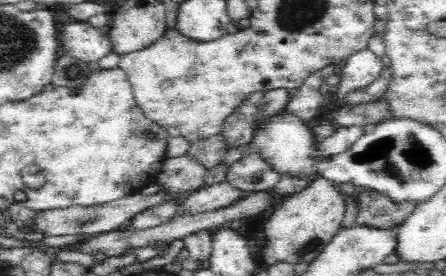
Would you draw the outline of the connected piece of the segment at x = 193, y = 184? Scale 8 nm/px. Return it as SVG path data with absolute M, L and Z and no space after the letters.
M184 154L165 160L163 171L158 175L156 184L164 186L163 192L192 193L205 187L208 169L198 160Z

